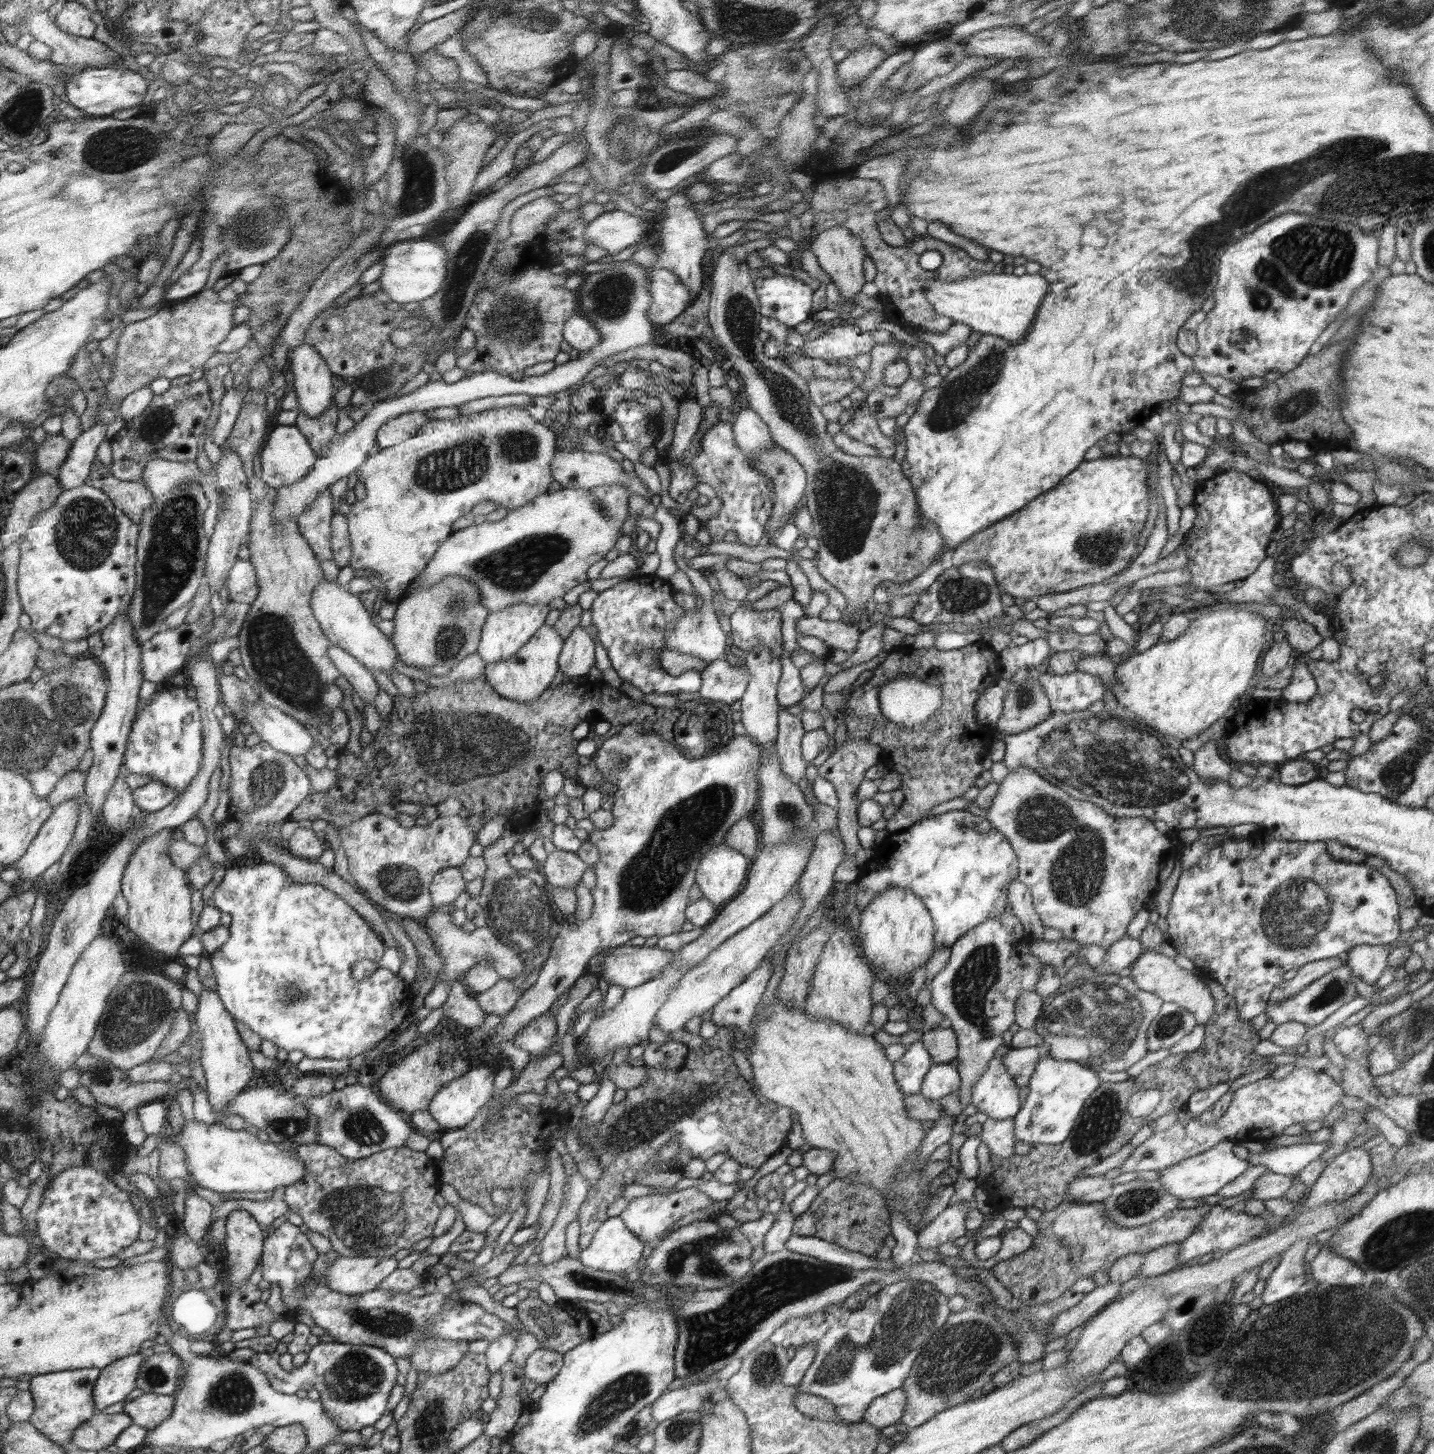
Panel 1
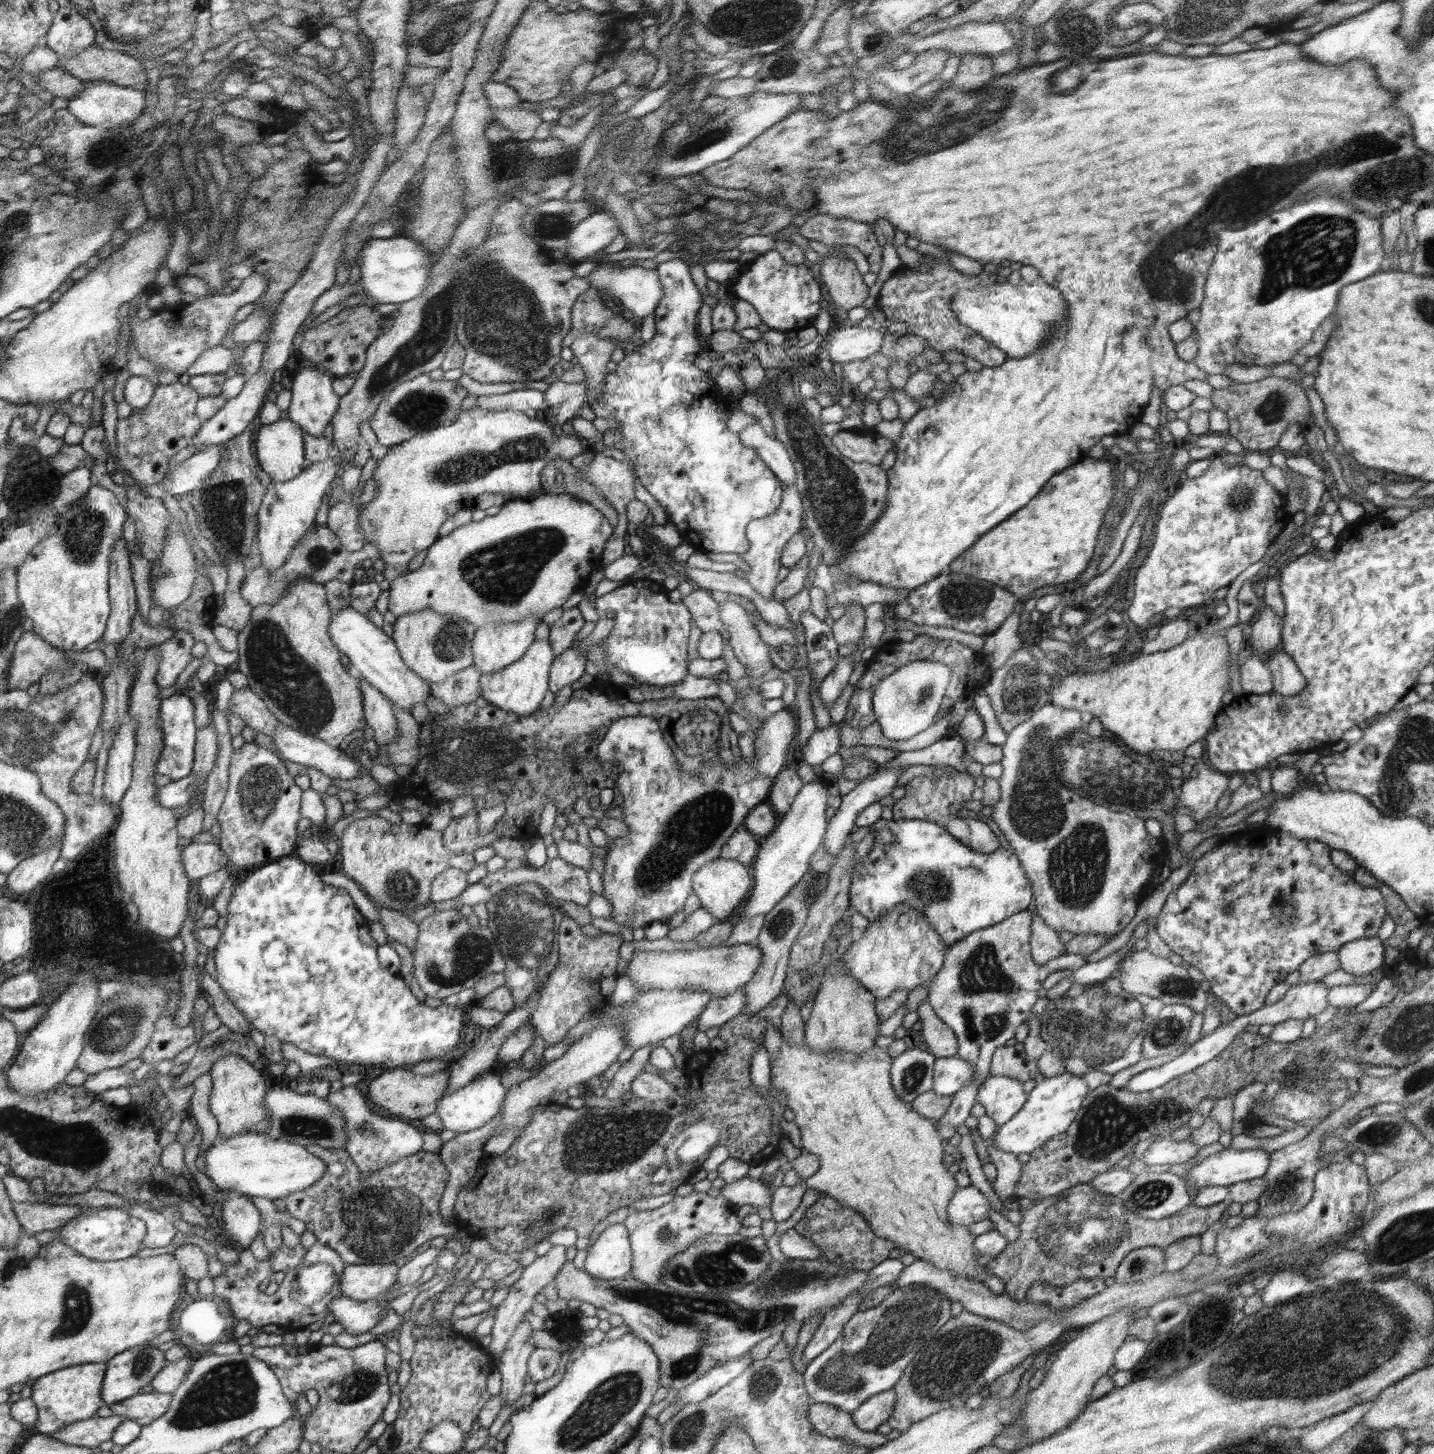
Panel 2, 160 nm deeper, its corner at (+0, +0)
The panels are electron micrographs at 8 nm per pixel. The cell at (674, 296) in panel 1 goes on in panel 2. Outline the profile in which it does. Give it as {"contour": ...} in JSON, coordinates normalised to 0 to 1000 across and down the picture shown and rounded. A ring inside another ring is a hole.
{"contour":[[[439,181],[418,182],[411,190],[409,190],[409,193],[415,200],[418,199],[422,205],[432,209],[443,221],[456,217],[464,203],[464,197],[462,197],[460,188],[457,186],[450,186]]]}

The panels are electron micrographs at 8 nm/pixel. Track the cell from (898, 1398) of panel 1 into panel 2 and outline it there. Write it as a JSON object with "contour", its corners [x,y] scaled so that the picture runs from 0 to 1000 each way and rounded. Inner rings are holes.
{"contour":[[[623,955],[607,960],[597,970],[593,971],[596,980],[604,985],[611,985],[614,979],[619,978],[625,964]]]}

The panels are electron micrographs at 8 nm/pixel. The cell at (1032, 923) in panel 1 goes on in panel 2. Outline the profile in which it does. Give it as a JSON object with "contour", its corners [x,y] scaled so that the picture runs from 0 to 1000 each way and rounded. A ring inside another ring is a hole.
{"contour":[[[719,626],[719,657],[722,663],[729,663],[734,659],[743,655],[743,649],[739,646],[738,641],[732,638],[727,631]]]}

